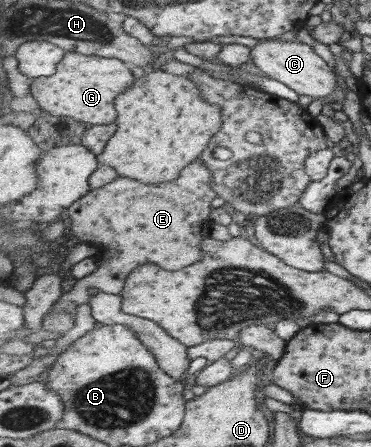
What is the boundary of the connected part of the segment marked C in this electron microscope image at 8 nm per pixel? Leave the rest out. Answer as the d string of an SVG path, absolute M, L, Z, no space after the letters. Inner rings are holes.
M280 38L263 39L251 48L251 58L257 68L298 95L310 96L312 99L324 98L330 96L338 88L332 67L328 66L328 62L322 56L318 56L314 48L308 44L280 40Z

